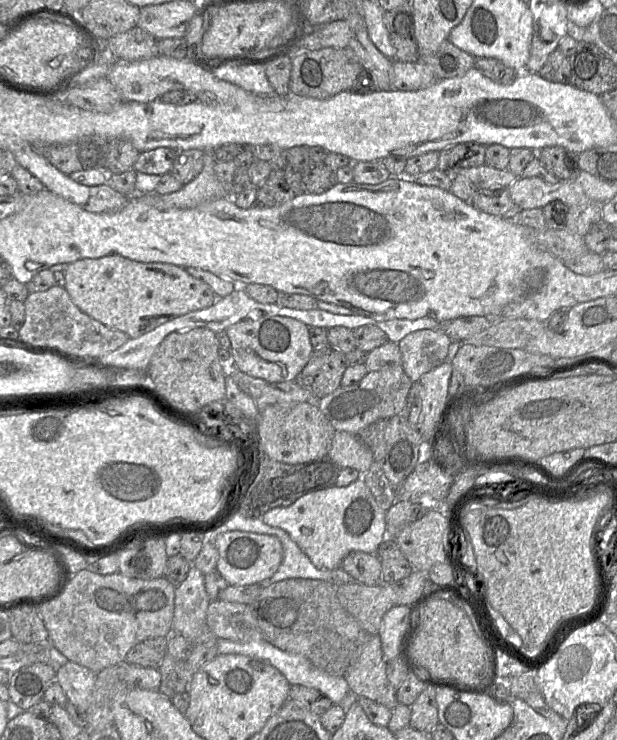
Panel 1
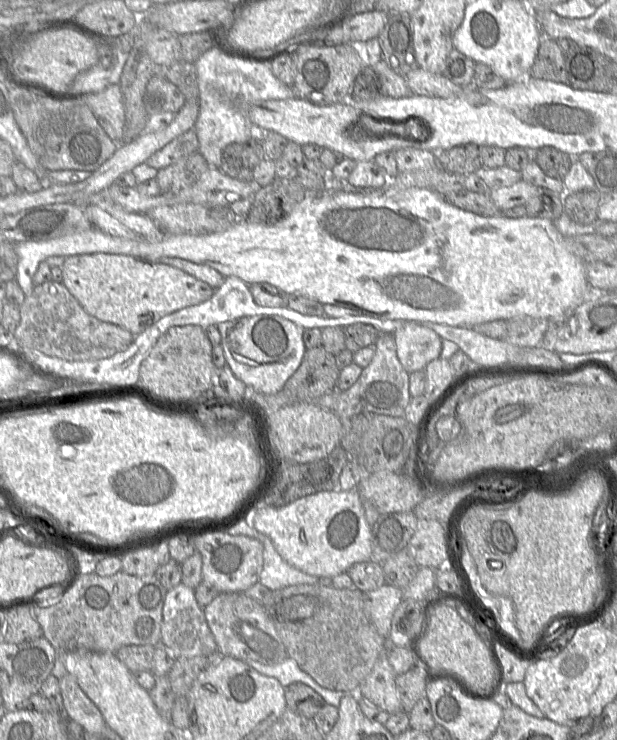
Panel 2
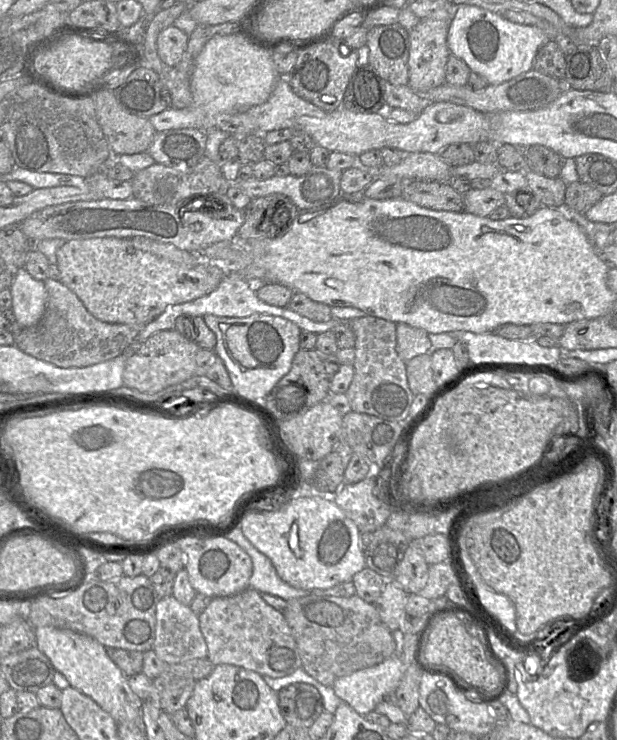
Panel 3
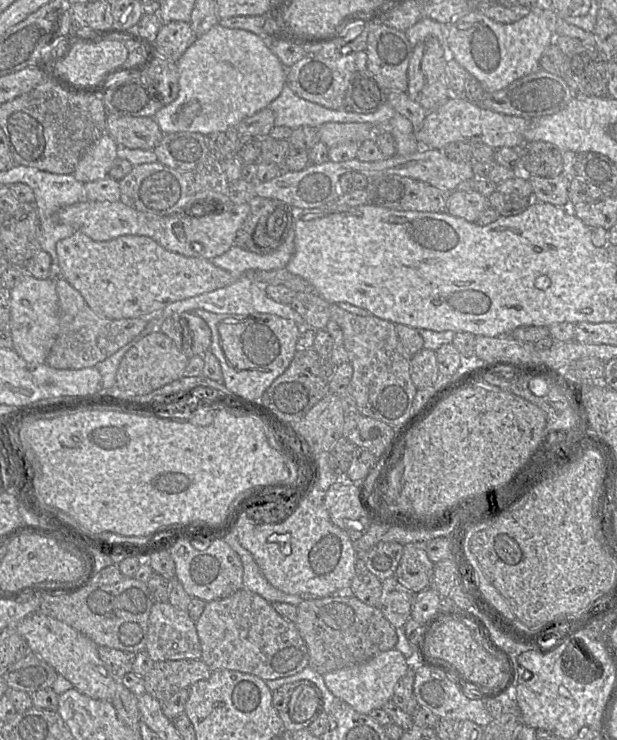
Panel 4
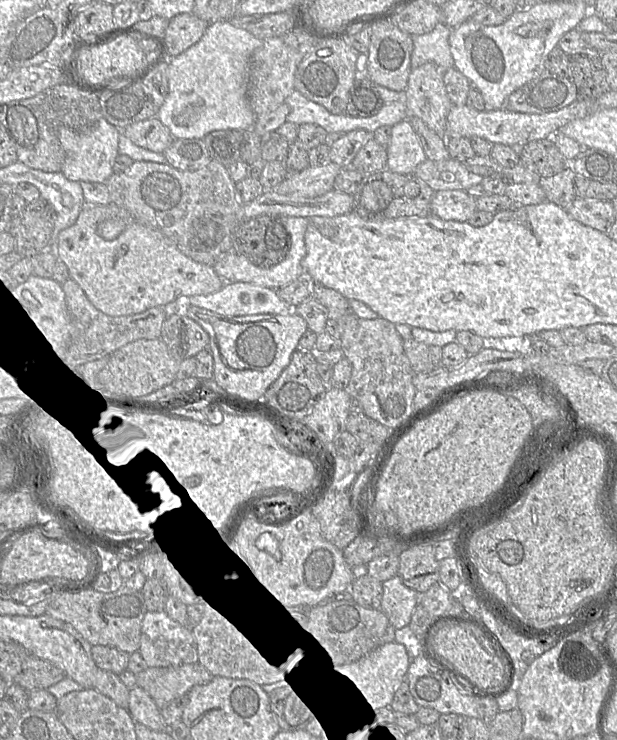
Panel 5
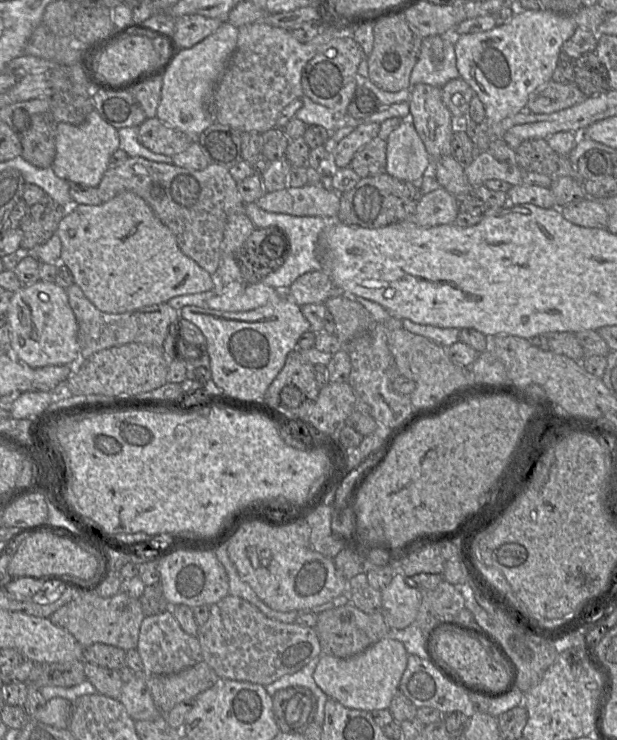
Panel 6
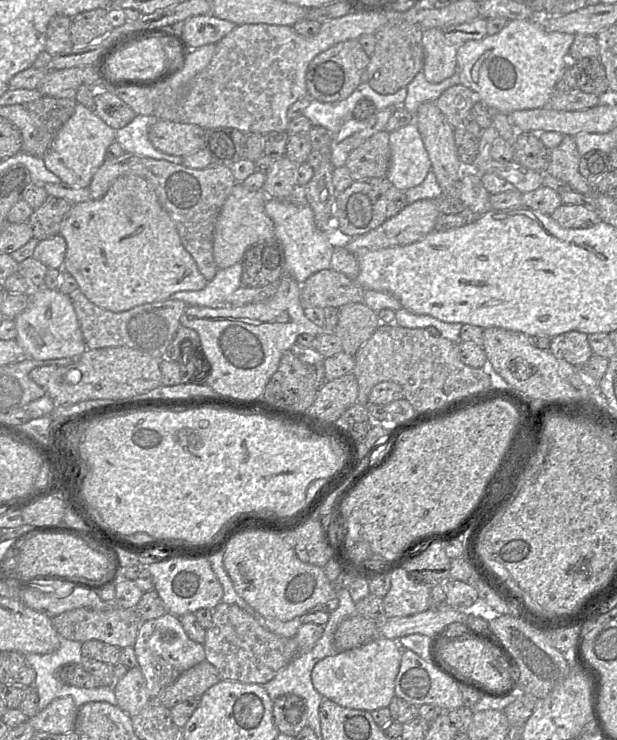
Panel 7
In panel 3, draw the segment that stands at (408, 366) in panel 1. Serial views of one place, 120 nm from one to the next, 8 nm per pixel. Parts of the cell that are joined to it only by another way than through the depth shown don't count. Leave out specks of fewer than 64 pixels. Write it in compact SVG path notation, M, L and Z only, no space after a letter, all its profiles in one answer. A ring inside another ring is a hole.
M403 322L396 323L396 339L396 351L405 362L418 355L426 354L431 349L427 331Z

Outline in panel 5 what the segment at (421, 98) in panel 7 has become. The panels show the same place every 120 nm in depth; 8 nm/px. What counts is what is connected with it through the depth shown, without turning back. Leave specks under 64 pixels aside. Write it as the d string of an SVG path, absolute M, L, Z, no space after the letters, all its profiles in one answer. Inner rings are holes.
M443 21L429 33L412 35L414 49L411 70L427 62L434 62L443 72L455 66L450 50L449 37L452 29Z

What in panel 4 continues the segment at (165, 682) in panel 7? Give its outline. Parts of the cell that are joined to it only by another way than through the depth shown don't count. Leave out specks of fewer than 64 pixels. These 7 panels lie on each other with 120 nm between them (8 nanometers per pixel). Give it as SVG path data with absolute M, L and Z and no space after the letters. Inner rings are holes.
M155 602L149 615L145 650L154 662L201 659L196 622L187 611L169 602Z

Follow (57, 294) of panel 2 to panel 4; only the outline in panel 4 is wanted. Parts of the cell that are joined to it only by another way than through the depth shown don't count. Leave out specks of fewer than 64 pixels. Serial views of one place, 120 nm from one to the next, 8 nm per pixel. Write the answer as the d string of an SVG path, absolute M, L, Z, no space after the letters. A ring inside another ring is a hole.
M66 279L55 282L59 298L59 333L46 358L46 364L55 369L82 369L94 367L141 334L148 316L107 319L98 316L82 295Z

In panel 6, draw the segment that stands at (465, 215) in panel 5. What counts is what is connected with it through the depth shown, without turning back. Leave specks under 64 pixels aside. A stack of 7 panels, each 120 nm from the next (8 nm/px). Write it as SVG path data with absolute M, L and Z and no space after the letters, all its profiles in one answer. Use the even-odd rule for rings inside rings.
M444 188L423 195L414 214L403 220L420 227L453 224L460 213L456 196Z

